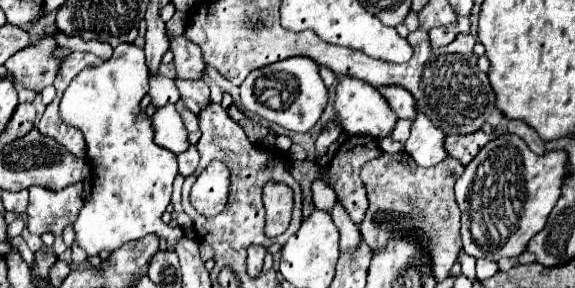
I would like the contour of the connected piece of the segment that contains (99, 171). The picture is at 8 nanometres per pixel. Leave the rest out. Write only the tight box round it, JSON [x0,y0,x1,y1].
[60,44,184,256]

